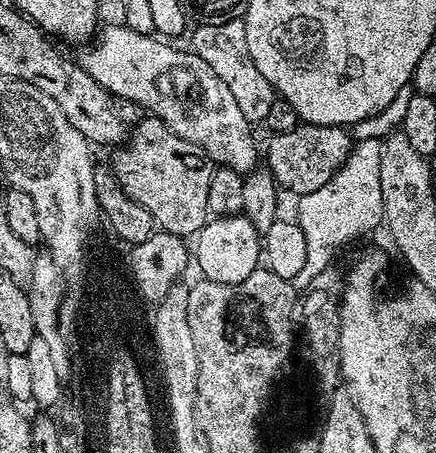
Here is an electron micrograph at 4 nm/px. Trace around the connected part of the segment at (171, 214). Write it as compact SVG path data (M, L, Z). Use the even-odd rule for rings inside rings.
M147 117L132 124L127 142L114 151L117 152L111 158L111 166L119 185L123 185L127 197L139 201L139 205L151 213L160 230L193 237L209 222L207 195L215 164L199 145L183 141L162 119Z

